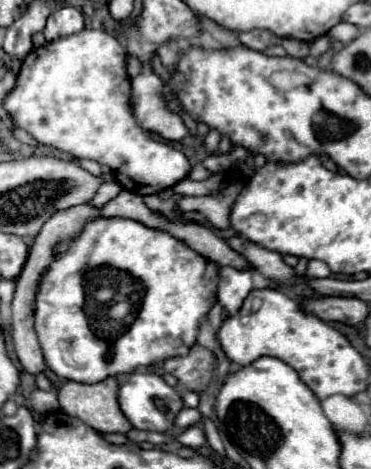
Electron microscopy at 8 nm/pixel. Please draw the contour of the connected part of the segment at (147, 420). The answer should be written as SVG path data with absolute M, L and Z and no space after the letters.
M132 371L126 375L126 381L122 381L118 387L118 403L122 413L136 429L160 431L160 433L172 429L174 417L182 409L180 395L160 375L146 371Z

